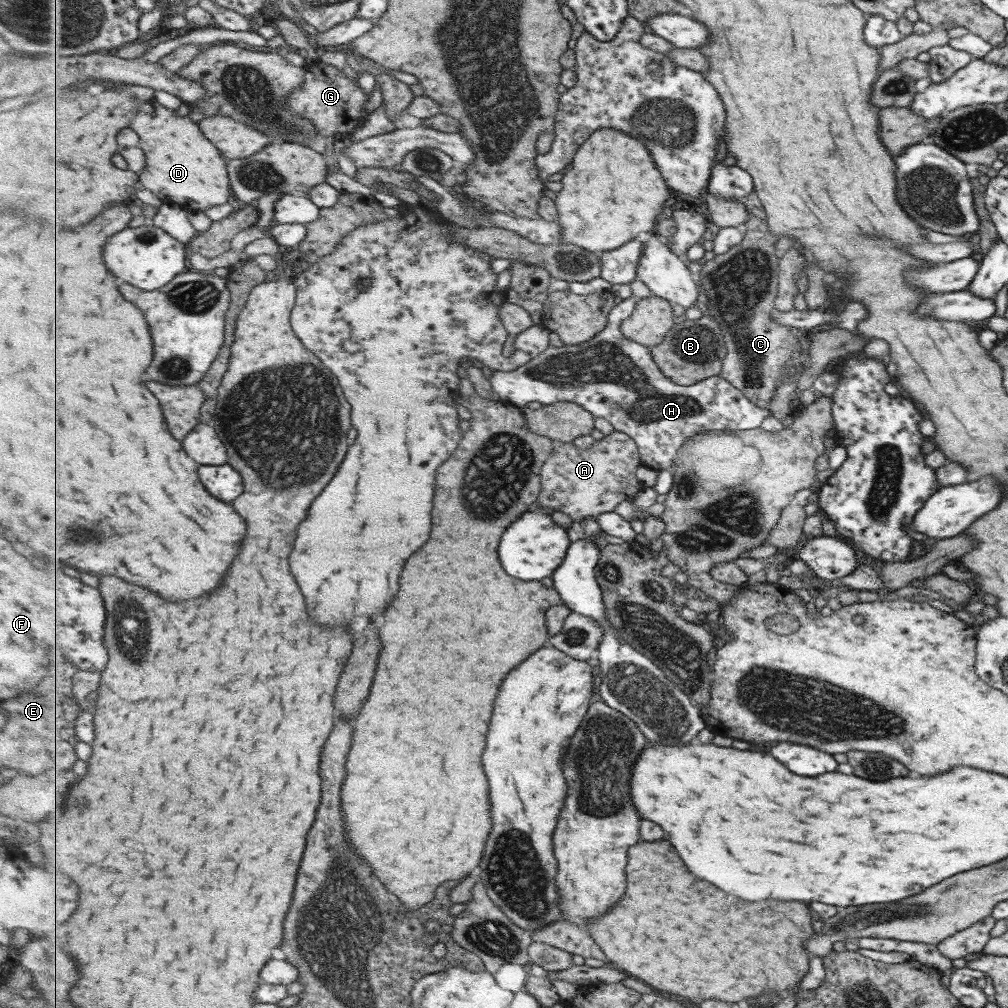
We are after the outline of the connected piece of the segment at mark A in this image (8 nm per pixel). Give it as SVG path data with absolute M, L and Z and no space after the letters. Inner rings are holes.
M614 431L590 448L581 450L573 442L554 441L554 450L542 470L543 489L537 507L562 512L574 522L594 519L615 512L621 502L635 500L645 485L637 478L639 466L644 465L636 440L628 434Z

